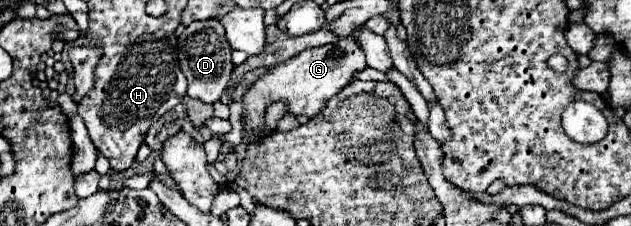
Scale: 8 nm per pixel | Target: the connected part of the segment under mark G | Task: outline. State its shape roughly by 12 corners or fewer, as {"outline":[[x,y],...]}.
{"outline":[[355,37],[305,49],[243,97],[243,143],[265,107],[315,117],[367,59]]}

